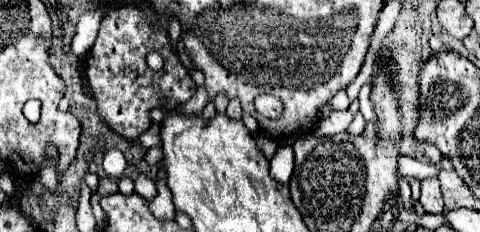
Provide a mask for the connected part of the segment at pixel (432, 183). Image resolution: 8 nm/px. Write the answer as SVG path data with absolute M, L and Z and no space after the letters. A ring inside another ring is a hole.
M436 177L422 179L420 181L420 189L422 189L420 203L424 205L426 213L442 213L444 211L444 203L442 203L442 193L440 193L438 179Z

